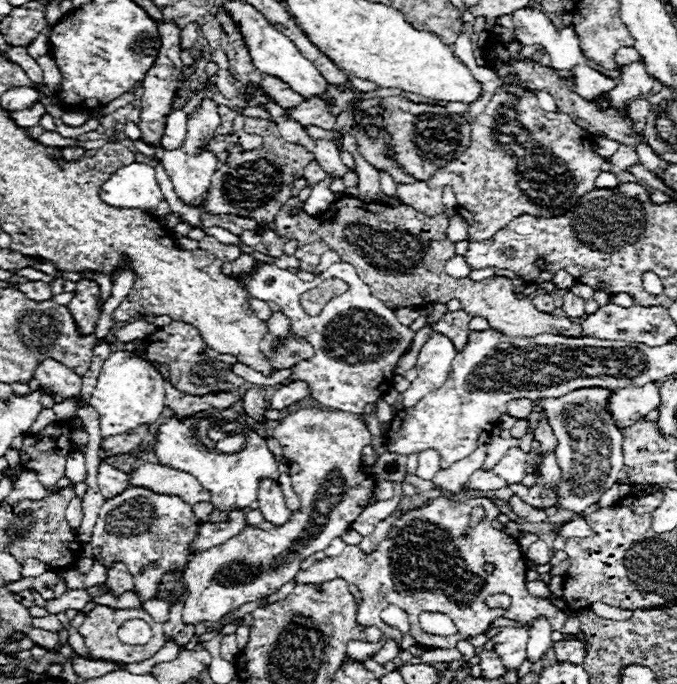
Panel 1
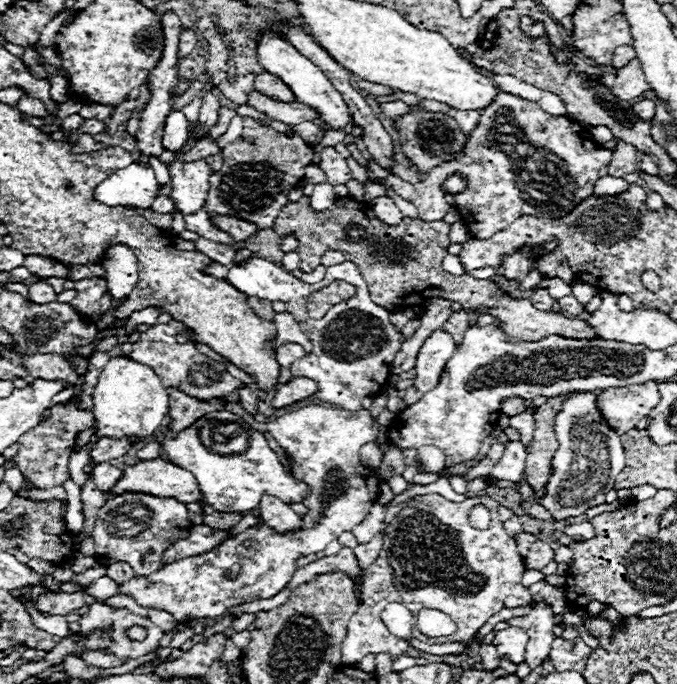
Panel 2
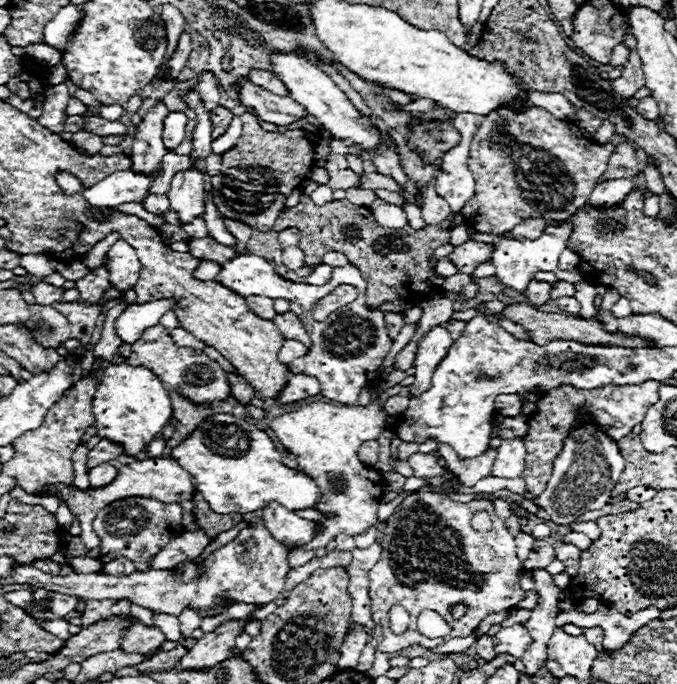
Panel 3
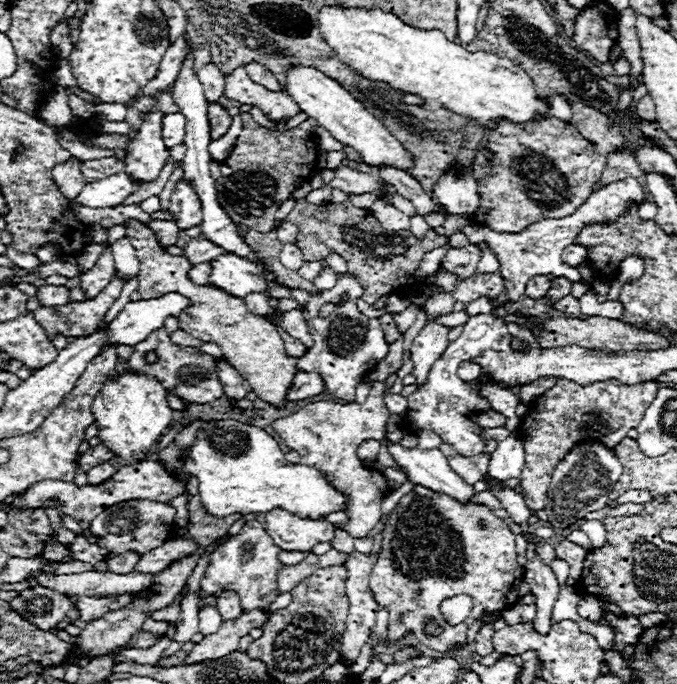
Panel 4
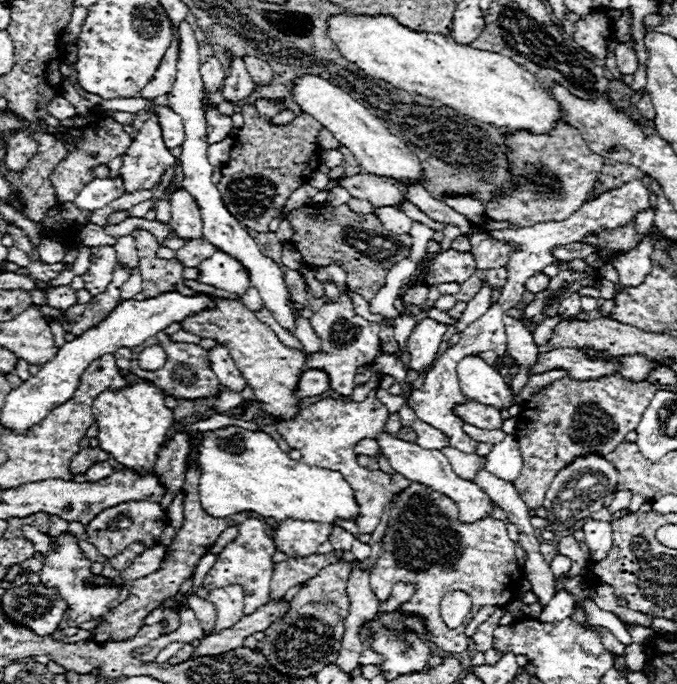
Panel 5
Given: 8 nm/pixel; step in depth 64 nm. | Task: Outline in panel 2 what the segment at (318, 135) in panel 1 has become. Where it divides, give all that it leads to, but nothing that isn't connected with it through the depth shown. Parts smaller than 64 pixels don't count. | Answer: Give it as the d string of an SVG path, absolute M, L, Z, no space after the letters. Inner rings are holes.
M311 121L295 125L293 129L311 146L318 145L324 137L323 131Z

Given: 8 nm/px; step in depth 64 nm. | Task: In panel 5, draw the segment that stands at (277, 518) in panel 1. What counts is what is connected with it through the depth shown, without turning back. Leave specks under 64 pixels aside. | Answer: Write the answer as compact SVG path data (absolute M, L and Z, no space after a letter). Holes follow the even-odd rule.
M284 520L272 534L274 544L288 558L306 558L316 554L318 546L328 540L332 526L304 520Z

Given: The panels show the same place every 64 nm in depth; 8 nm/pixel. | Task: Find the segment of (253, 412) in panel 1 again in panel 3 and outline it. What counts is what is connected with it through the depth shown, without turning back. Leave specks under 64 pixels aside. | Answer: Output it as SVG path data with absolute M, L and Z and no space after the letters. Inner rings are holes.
M228 372L228 384L230 384L232 398L236 398L242 404L250 404L250 400L254 398L254 388L242 376Z

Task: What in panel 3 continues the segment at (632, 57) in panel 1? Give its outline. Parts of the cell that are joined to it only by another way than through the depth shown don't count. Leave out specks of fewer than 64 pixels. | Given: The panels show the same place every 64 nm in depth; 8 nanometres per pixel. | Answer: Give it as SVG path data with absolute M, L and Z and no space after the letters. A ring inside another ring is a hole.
M618 44L618 46L612 50L610 64L612 64L612 66L624 66L626 60L628 60L628 54L630 54L630 50L628 50L624 44Z

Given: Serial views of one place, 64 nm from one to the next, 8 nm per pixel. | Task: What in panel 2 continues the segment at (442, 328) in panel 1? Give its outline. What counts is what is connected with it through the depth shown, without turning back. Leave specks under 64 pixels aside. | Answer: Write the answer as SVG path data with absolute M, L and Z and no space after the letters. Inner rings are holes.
M452 312L452 316L448 318L448 322L442 326L454 340L462 340L466 328L470 326L470 316L468 312Z

